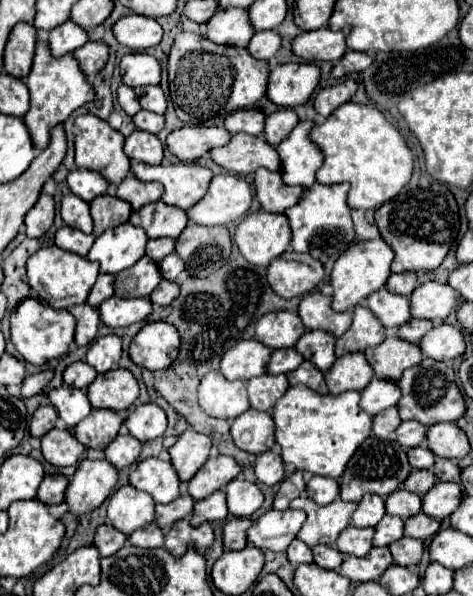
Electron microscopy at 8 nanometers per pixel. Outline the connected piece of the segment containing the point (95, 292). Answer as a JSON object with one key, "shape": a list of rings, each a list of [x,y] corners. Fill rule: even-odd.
{"shape":[[[100,274],[96,284],[92,286],[92,292],[88,296],[88,304],[100,306],[110,296],[114,296],[114,276],[112,274]]]}

